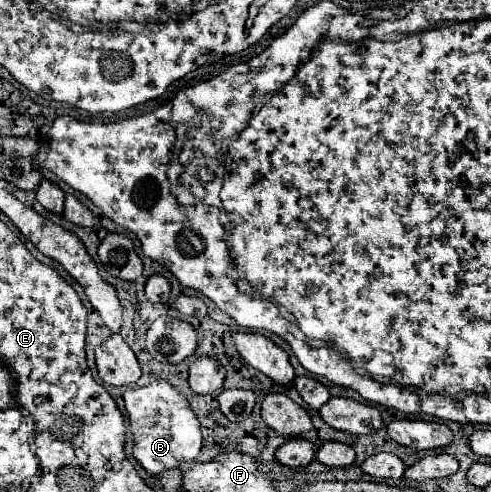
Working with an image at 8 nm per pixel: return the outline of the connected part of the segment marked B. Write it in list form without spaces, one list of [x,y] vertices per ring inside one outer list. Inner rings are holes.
[[[157,379],[145,387],[127,387],[123,393],[129,415],[129,429],[133,433],[133,457],[151,473],[179,467],[183,461],[193,461],[201,451],[199,419],[191,413],[189,401],[169,381]]]

